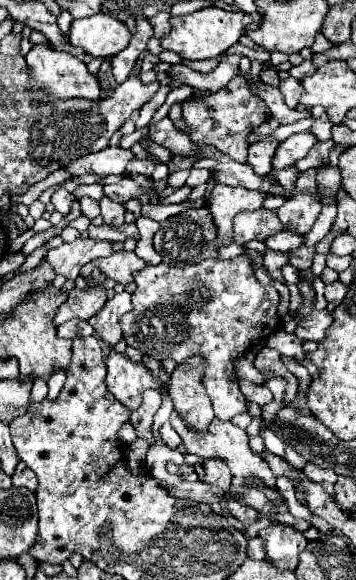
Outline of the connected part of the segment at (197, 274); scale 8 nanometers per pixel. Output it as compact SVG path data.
M242 253L228 261L206 259L190 267L170 267L166 263L148 265L134 275L134 281L138 285L138 289L132 293L134 309L120 319L124 339L128 341L128 345L140 349L144 355L150 355L158 361L174 359L182 363L194 353L204 355L208 363L204 385L208 389L208 397L212 399L216 417L222 421L230 421L234 415L246 413L248 411L246 397L238 389L238 383L232 383L234 381L232 361L258 341L270 337L280 327L280 319L276 313L280 295L272 285L260 285L256 281L252 271L252 259L246 253Z

